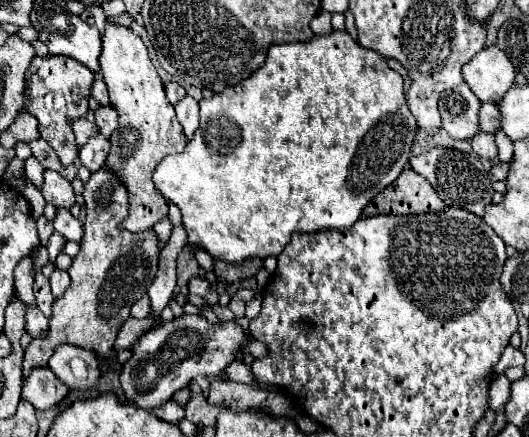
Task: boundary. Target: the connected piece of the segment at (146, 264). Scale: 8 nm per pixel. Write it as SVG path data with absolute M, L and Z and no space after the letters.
M108 166L90 176L82 196L86 204L84 240L80 254L68 268L72 284L52 306L48 336L32 340L26 348L24 376L36 366L46 366L60 344L74 344L94 350L100 356L108 356L122 324L130 318L132 304L148 292L158 272L162 246L156 232L148 230L132 234L120 228L120 222L128 216L128 188L124 188L124 182L116 178Z

